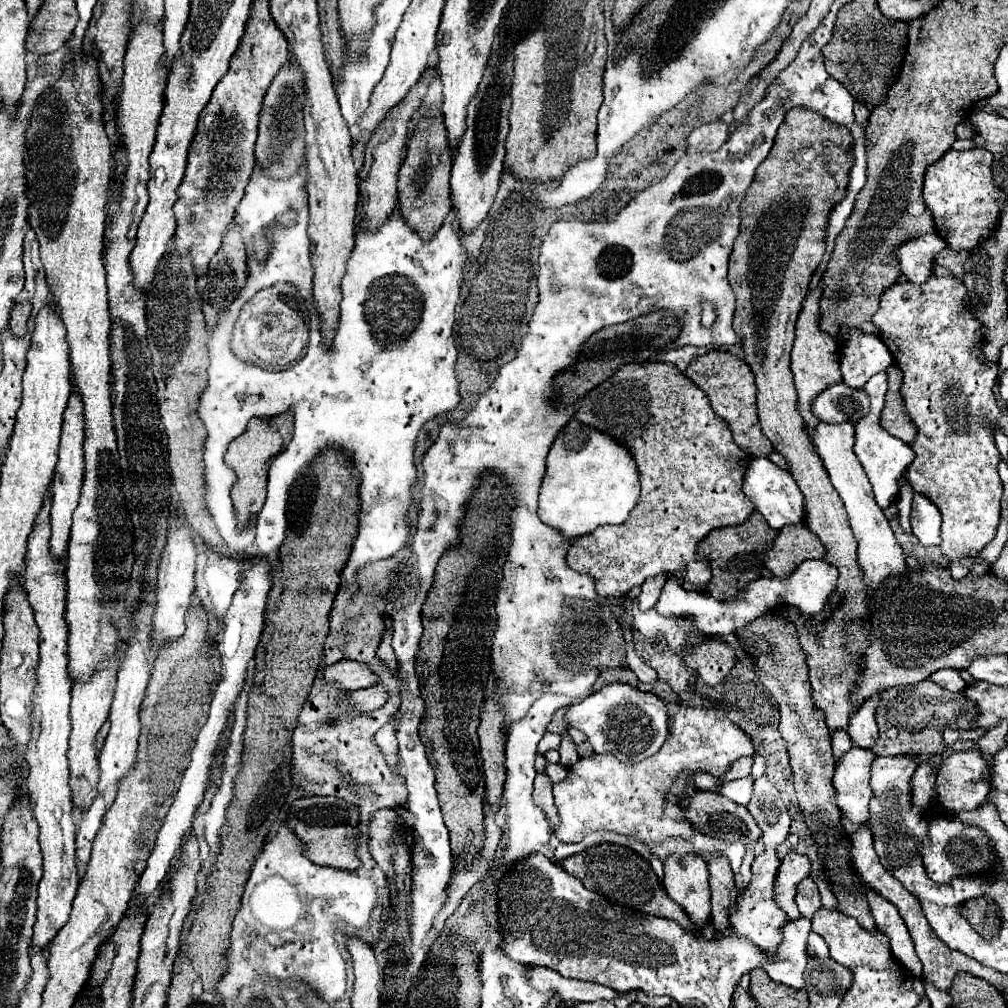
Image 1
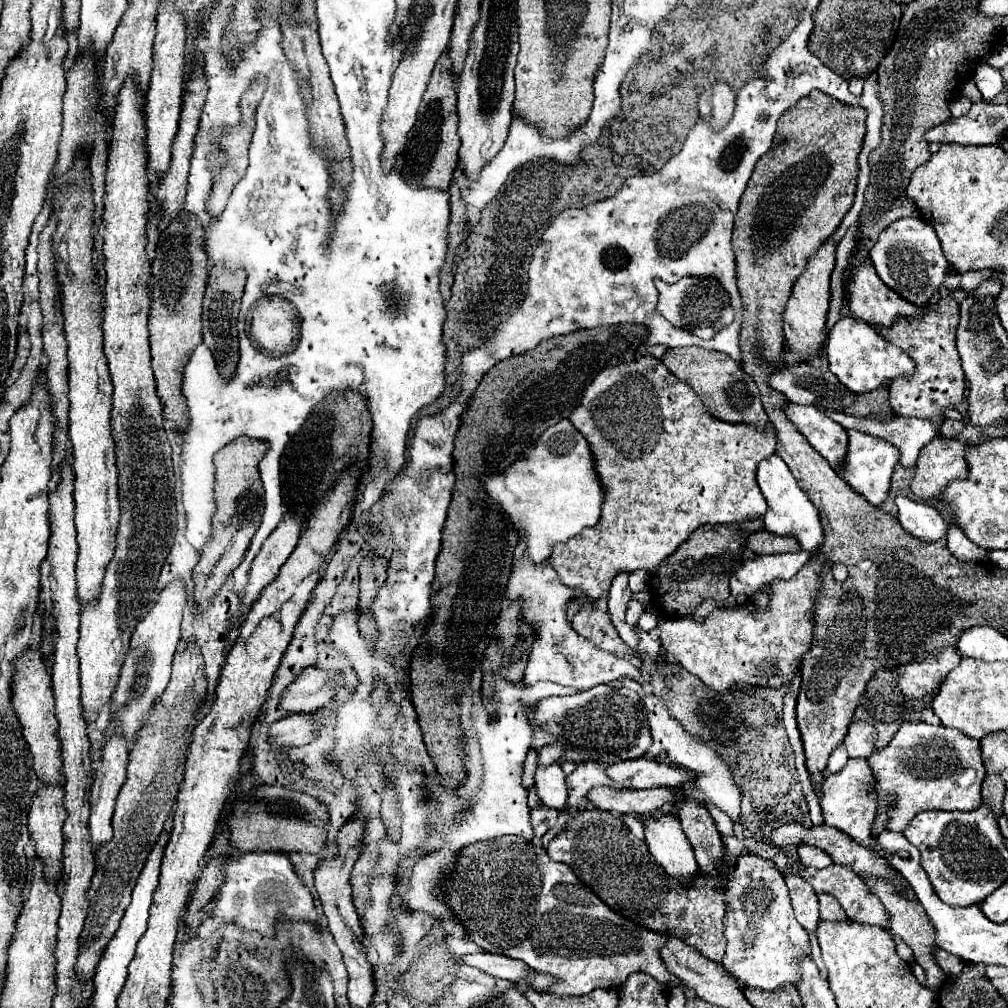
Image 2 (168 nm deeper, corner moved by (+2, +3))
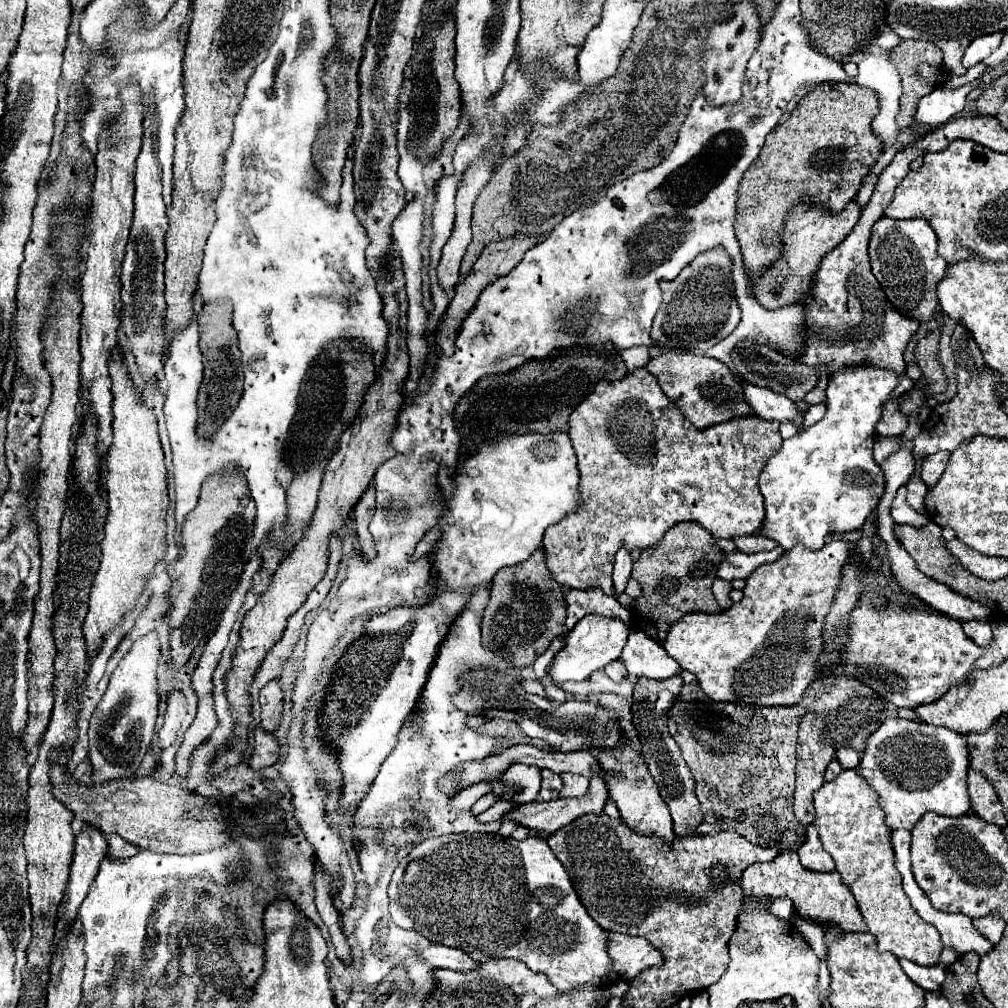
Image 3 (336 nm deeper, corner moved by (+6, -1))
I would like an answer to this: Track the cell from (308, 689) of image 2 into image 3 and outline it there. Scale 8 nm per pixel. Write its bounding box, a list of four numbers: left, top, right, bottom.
[260,680,284,732]

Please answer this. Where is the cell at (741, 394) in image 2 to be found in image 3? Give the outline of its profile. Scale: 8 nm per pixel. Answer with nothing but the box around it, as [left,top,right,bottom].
[646,350,754,428]

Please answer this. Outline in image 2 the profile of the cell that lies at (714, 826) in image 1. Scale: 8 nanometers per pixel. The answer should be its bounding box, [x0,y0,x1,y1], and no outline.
[588,786,672,814]

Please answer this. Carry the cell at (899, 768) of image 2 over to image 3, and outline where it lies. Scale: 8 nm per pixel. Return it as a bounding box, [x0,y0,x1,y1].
[858,718,970,830]

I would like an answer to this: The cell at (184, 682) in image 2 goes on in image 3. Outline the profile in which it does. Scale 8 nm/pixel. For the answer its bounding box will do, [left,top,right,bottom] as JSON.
[156,690,186,752]

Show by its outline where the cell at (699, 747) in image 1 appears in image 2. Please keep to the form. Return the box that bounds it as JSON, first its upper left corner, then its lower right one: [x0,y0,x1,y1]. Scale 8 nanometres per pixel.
[566,758,612,812]

